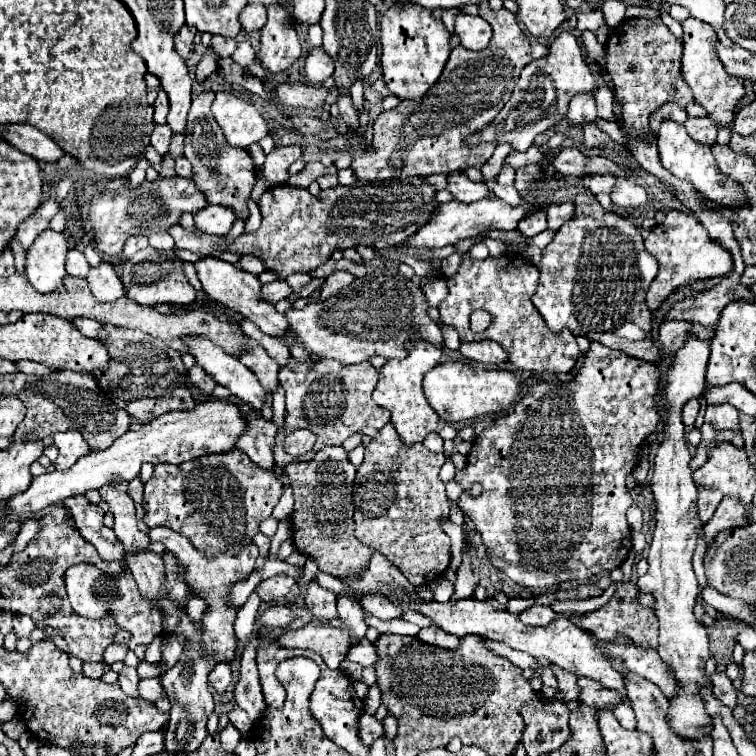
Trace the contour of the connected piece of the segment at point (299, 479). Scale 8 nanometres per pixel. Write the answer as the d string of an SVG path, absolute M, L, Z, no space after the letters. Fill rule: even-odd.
M324 447L308 463L292 463L284 473L290 477L294 489L294 511L292 511L292 541L304 555L318 559L320 571L332 575L356 575L368 563L368 555L374 551L360 543L354 533L354 505L352 485L356 467L348 461L342 447Z

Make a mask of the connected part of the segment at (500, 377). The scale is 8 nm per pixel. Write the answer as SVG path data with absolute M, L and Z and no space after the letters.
M454 359L454 361L440 363L438 367L430 369L424 375L424 393L432 409L440 415L440 419L448 423L460 423L460 421L470 421L486 413L508 409L520 393L520 381L510 371L472 367L466 361Z

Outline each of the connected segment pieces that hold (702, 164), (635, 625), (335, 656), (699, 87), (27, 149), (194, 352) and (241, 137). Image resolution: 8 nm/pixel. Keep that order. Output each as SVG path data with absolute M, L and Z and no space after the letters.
M664 121L658 131L658 149L660 149L660 161L662 165L678 179L690 181L700 193L704 193L708 199L722 203L722 205L732 205L732 203L744 203L744 197L740 195L740 187L732 183L720 169L716 167L716 161L712 157L712 151L708 145L696 143L688 133L684 125L678 125L674 121Z
M620 583L618 591L604 607L596 609L592 613L586 613L584 619L574 619L572 623L578 623L580 627L592 631L604 643L614 643L618 639L618 635L622 635L626 641L630 641L642 649L656 649L656 643L658 643L656 615L652 613L652 609L640 605L636 601L636 597L638 597L638 591L636 591L634 583Z
M312 621L296 631L286 631L280 635L280 643L288 649L310 649L320 653L330 669L338 669L348 655L352 637L346 629Z
M686 19L682 23L684 27L684 55L682 55L682 79L692 87L694 91L694 101L698 101L708 117L720 125L726 127L734 121L736 117L736 107L738 101L744 97L744 85L742 79L732 77L726 73L722 61L718 59L716 53L716 33L712 31L712 27L700 19Z
M8 125L2 129L4 139L12 143L18 151L28 153L30 157L44 161L44 163L56 163L66 153L52 141L52 137L44 135L40 129L32 125Z
M184 337L182 341L188 345L188 353L194 357L196 365L200 365L216 385L226 387L232 395L240 397L254 409L262 409L264 387L256 375L248 371L248 367L244 367L236 357L228 355L218 345L210 343L206 337Z
M216 93L212 115L222 127L226 141L234 147L250 147L252 143L268 135L268 125L260 117L256 107L232 93Z

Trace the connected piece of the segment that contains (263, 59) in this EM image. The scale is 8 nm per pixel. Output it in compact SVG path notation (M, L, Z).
M268 7L268 23L260 31L260 49L254 61L270 73L280 73L300 59L300 41L294 19L284 7Z

